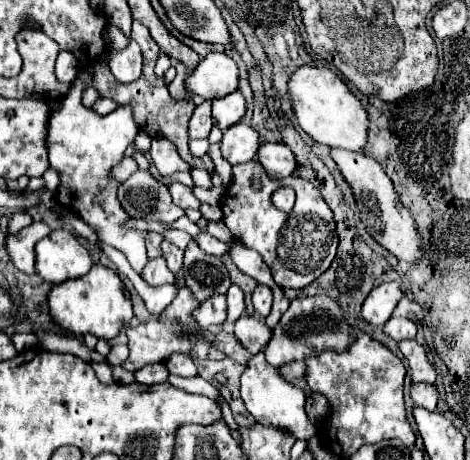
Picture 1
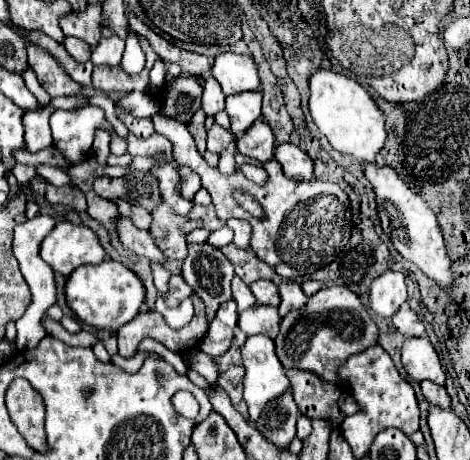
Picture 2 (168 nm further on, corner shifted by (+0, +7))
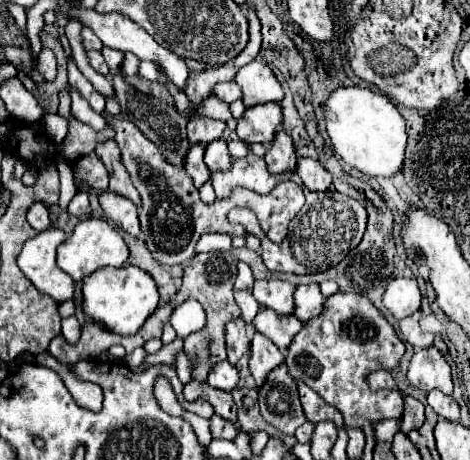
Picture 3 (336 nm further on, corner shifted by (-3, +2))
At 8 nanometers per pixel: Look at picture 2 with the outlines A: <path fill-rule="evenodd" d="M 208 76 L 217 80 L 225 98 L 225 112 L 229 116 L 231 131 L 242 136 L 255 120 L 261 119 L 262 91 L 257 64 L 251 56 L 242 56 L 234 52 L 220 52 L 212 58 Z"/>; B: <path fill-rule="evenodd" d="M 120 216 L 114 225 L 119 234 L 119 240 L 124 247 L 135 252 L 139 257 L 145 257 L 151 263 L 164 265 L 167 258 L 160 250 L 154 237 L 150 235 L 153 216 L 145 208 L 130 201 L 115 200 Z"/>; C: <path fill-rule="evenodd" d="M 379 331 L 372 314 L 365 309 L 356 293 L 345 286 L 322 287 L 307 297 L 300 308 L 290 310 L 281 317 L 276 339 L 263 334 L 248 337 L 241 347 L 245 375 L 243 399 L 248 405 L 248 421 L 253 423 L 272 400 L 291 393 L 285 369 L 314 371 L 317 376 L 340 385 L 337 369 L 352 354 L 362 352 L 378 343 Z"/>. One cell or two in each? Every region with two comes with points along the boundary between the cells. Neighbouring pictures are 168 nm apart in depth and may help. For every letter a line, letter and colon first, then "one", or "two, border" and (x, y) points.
A: two, border (259, 90), (239, 91), (231, 93), (226, 97)
B: two, border (120, 216), (127, 217), (137, 228), (149, 231)
C: two, border (273, 339), (275, 354), (284, 369)

